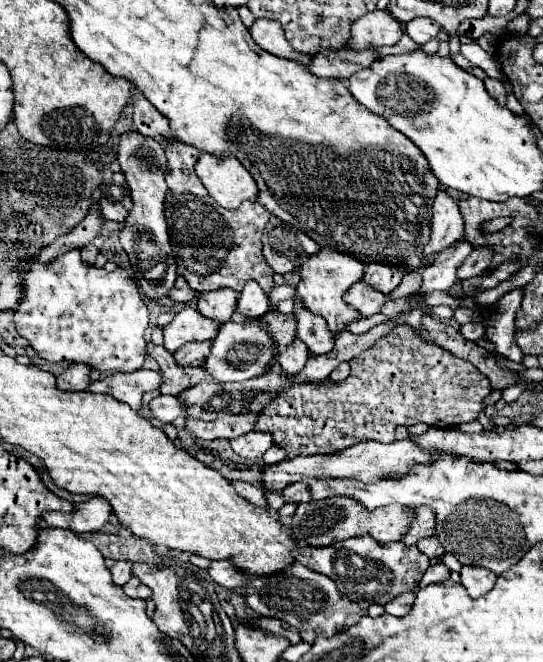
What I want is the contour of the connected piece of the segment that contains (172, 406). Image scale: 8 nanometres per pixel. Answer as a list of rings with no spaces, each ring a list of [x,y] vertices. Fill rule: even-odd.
[[[166,394],[156,396],[150,402],[150,408],[152,408],[154,418],[158,418],[164,424],[168,424],[168,422],[174,424],[174,422],[182,420],[186,416],[186,410],[188,410],[186,404],[178,396],[166,396]]]

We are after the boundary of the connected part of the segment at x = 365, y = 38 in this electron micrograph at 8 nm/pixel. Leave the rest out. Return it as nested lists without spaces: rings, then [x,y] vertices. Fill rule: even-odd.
[[[374,10],[352,24],[350,46],[346,48],[364,50],[374,46],[394,46],[402,34],[402,24],[390,14],[390,10]]]

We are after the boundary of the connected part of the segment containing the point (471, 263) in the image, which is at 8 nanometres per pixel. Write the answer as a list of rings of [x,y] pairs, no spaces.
[[[480,246],[480,248],[474,248],[472,254],[464,260],[464,264],[458,268],[458,278],[460,280],[466,280],[466,278],[472,278],[472,276],[478,276],[482,272],[488,270],[488,266],[492,264],[492,248],[490,246]]]

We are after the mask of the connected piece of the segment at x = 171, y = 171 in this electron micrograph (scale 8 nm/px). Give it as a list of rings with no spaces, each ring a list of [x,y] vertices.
[[[170,142],[166,148],[166,184],[170,188],[164,208],[172,252],[176,258],[178,274],[196,290],[214,290],[228,286],[240,292],[246,280],[256,280],[260,288],[268,294],[274,286],[272,268],[262,256],[262,234],[264,226],[270,220],[270,214],[258,202],[244,202],[238,210],[224,210],[210,198],[208,190],[202,186],[200,178],[194,172],[194,164],[200,156],[200,150]]]

